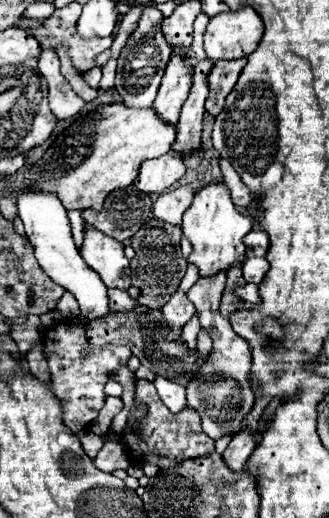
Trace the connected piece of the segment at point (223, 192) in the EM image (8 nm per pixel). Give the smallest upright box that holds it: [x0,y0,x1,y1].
[183,182,253,278]

